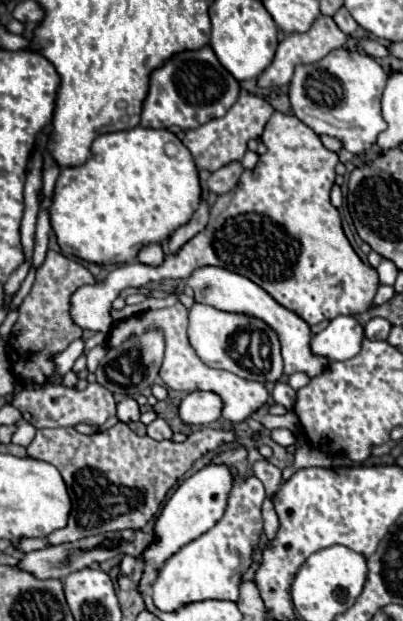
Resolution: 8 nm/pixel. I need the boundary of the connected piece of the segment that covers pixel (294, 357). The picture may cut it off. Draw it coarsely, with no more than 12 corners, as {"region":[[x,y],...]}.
{"region":[[203,265],[195,301],[263,317],[279,333],[285,375],[325,369],[311,329],[251,279]]}

